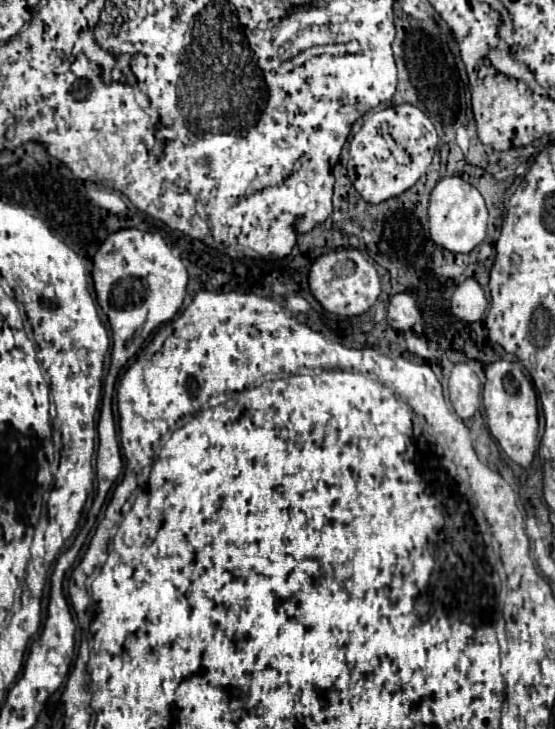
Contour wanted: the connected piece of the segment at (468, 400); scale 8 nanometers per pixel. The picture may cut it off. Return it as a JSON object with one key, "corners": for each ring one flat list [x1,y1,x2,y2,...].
{"corners":[[466,363,454,365,448,381,448,393,454,411,462,419,470,419,482,403,482,383]]}

